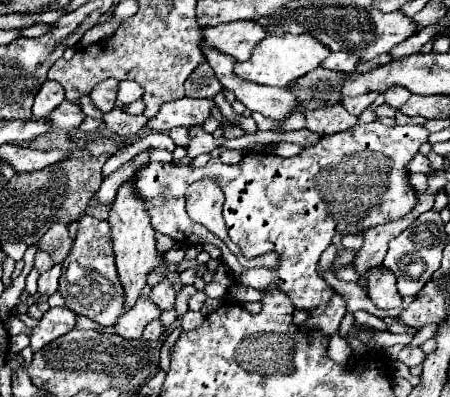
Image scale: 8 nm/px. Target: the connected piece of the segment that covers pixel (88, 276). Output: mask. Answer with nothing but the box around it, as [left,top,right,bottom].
[59,215,125,327]

